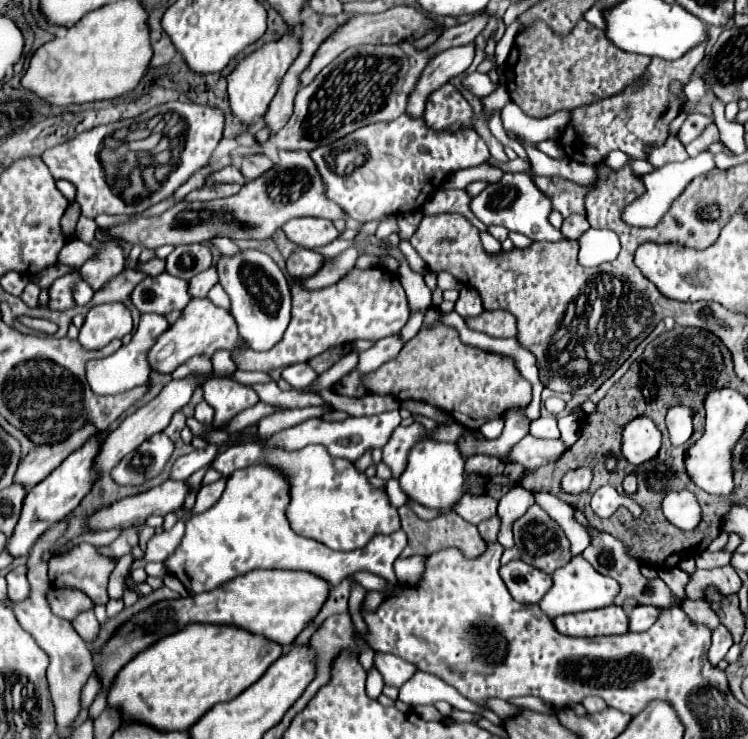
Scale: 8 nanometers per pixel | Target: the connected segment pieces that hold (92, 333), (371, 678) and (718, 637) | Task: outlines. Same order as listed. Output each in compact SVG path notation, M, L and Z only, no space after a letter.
M112 301L94 305L80 329L80 345L86 351L102 349L114 339L122 339L132 331L132 315L124 303Z
M374 667L374 669L368 673L368 679L366 679L366 693L368 693L372 699L378 699L380 693L382 693L382 687L384 687L382 675L380 675L378 669Z
M718 625L716 629L714 629L714 633L712 633L712 647L710 647L710 653L708 653L708 657L710 657L710 663L720 663L724 657L726 657L726 653L728 653L728 649L732 647L732 635L730 635L730 631L724 627L724 625Z

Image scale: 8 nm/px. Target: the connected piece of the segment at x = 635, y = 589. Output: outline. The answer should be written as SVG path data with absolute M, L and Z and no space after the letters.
M596 533L592 537L592 543L588 549L584 549L582 557L602 575L608 575L612 579L616 579L620 583L620 595L616 597L616 605L624 605L626 599L634 599L638 605L664 605L664 581L662 579L646 579L640 569L638 569L638 561L628 555L628 549L624 547L624 543L608 533Z

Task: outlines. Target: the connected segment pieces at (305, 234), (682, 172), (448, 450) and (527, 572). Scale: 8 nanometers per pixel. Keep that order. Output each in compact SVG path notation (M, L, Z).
M300 217L284 223L282 227L288 241L294 245L300 245L304 249L316 249L332 243L340 231L332 225L328 219L316 219L316 217Z
M710 151L700 153L694 159L686 159L684 163L668 163L660 169L656 169L650 175L644 175L645 193L628 205L622 212L622 219L625 223L635 227L656 227L656 223L662 221L662 217L672 207L672 203L682 195L682 191L688 187L688 183L698 177L698 175L706 175L708 171L712 171L714 165L714 155Z
M424 437L410 449L406 469L398 477L398 483L408 493L408 497L418 501L420 505L430 509L450 511L452 505L462 497L464 459L454 443L444 443L444 441L434 441L430 437Z
M510 561L500 567L500 575L510 595L520 603L540 603L552 587L552 577L524 561Z

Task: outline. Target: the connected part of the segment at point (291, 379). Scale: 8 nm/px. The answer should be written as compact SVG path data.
M296 363L296 365L290 365L284 369L282 377L294 387L294 389L304 389L304 387L310 387L316 379L314 375L314 369L308 365L308 363Z

